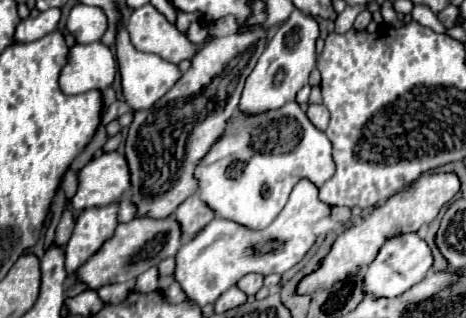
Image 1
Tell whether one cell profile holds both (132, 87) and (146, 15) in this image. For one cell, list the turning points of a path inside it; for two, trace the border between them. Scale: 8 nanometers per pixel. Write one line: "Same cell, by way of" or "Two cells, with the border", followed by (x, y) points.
Two cells, with the border (125, 23), (131, 44), (137, 50), (160, 56), (163, 60), (178, 65)

